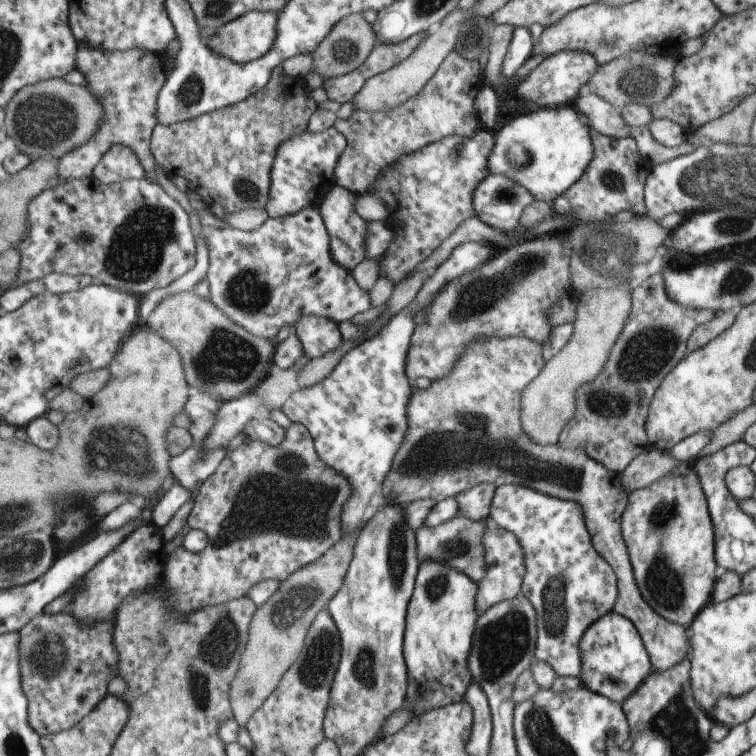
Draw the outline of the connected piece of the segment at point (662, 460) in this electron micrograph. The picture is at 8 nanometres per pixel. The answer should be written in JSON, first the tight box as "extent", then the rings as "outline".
{"extent":[621,448,684,493],"outline":[[[646,448],[643,450],[641,455],[638,455],[634,460],[631,460],[629,466],[625,468],[625,470],[621,473],[621,484],[625,487],[627,493],[643,488],[652,482],[655,482],[659,477],[663,475],[667,475],[668,472],[676,467],[679,463],[684,462],[676,462],[673,461],[667,455],[668,452],[658,451],[653,448]]]}

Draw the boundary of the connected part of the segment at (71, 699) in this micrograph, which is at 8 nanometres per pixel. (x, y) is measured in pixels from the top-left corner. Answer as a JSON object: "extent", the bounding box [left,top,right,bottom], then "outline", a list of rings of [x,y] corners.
{"extent":[20,609,120,736],"outline":[[[69,609],[57,614],[43,612],[20,630],[22,685],[30,700],[30,724],[41,736],[73,728],[106,698],[111,678],[120,672],[120,652],[114,639],[115,629],[116,620],[115,624],[87,626]]]}

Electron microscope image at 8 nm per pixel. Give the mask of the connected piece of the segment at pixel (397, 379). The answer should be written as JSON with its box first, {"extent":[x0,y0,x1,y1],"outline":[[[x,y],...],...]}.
{"extent":[279,242,490,535],"outline":[[[474,242],[461,243],[455,246],[449,256],[425,279],[409,306],[393,315],[373,336],[346,352],[321,382],[310,387],[297,389],[279,407],[291,422],[302,424],[311,432],[314,439],[314,449],[318,456],[330,469],[342,473],[354,489],[354,495],[346,500],[346,507],[342,508],[343,535],[350,535],[351,531],[361,528],[363,518],[370,513],[378,498],[383,480],[391,470],[393,458],[397,454],[399,446],[403,444],[405,434],[409,429],[407,404],[409,404],[409,398],[413,396],[416,387],[411,384],[411,380],[405,372],[410,338],[416,327],[413,324],[413,314],[423,311],[430,304],[432,298],[435,298],[435,295],[442,291],[442,287],[459,278],[463,273],[478,269],[485,263],[490,258],[490,248],[486,244]]]}

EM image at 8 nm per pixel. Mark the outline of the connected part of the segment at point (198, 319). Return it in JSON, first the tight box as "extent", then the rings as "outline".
{"extent":[141,291,273,401],"outline":[[[193,291],[163,297],[141,323],[164,337],[182,355],[187,383],[192,389],[230,401],[245,395],[265,378],[273,346],[263,337],[253,336],[230,319],[211,301]]]}

